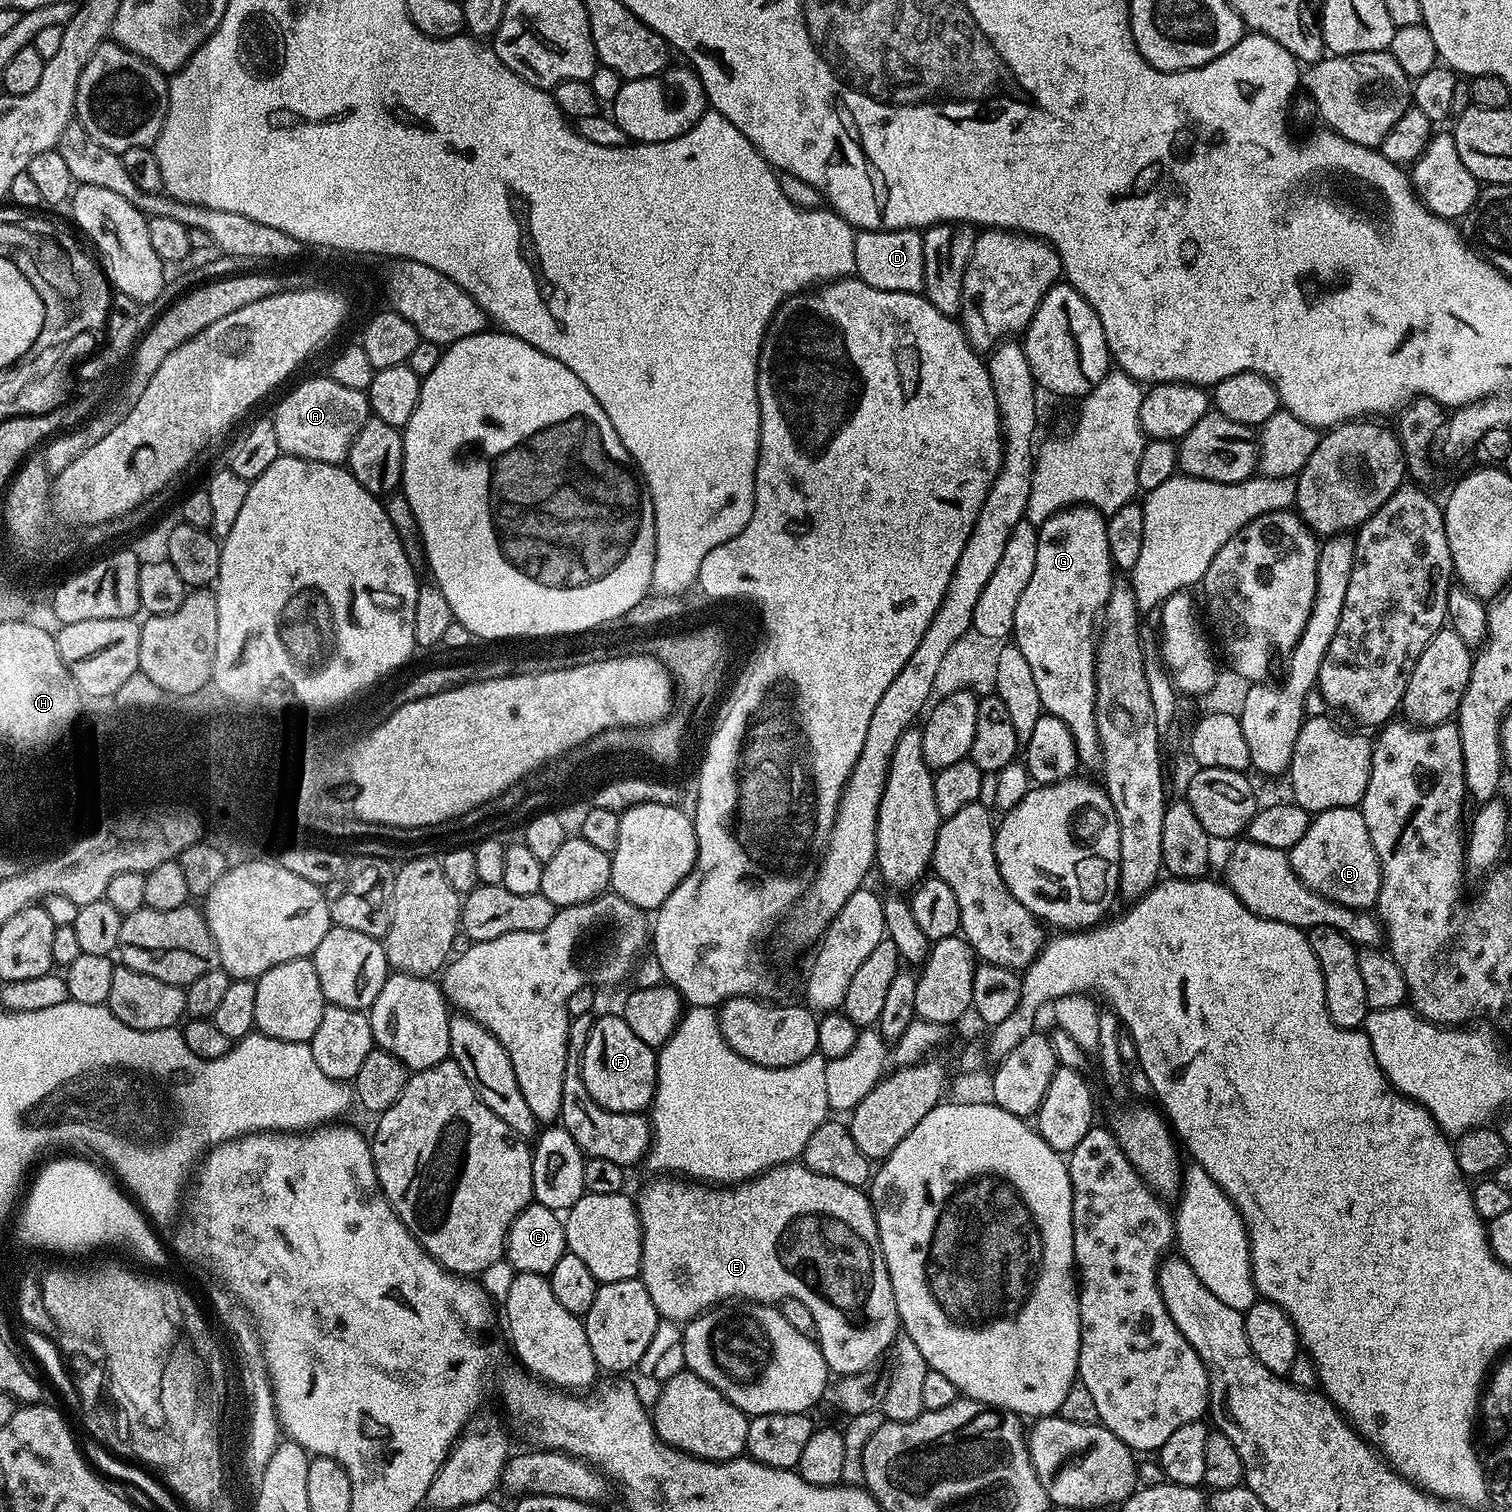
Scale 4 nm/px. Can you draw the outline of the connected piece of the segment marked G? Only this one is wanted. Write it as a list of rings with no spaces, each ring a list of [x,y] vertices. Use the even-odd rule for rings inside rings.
[[[1087,506],[1067,507],[1054,513],[1044,524],[1038,528],[1038,558],[1034,558],[1034,574],[1030,574],[1030,582],[1026,582],[1026,590],[1022,590],[1022,598],[1018,598],[1018,607],[1014,610],[1014,626],[1012,636],[1017,648],[1022,650],[1026,662],[1030,662],[1030,671],[1034,674],[1034,683],[1038,685],[1038,698],[1042,698],[1044,712],[1054,718],[1062,718],[1074,738],[1076,747],[1076,759],[1081,765],[1092,768],[1101,763],[1100,739],[1098,738],[1098,726],[1096,725],[1096,645],[1098,643],[1098,621],[1101,619],[1104,607],[1114,587],[1112,572],[1114,565],[1110,558],[1110,546],[1106,542],[1106,526],[1108,520],[1103,512]]]

